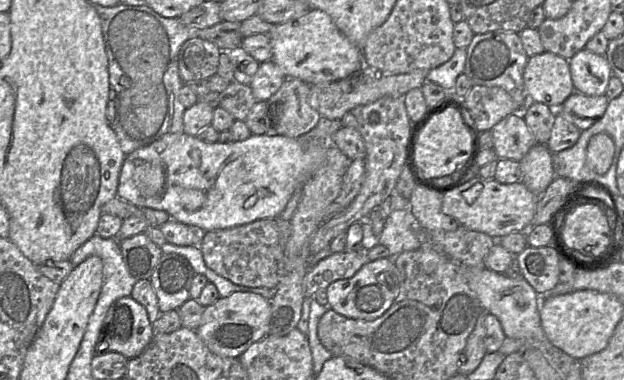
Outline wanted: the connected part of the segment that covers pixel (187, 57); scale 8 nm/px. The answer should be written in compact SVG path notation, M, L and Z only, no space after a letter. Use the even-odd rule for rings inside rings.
M195 37L186 41L178 54L178 65L184 83L210 78L218 70L222 50L211 41Z

